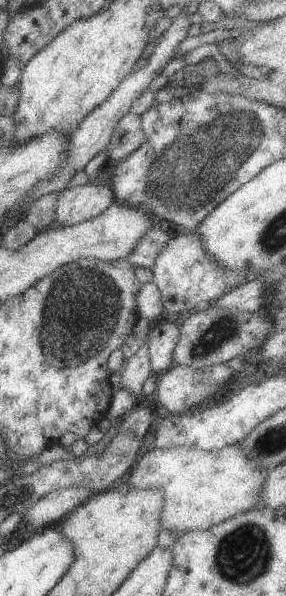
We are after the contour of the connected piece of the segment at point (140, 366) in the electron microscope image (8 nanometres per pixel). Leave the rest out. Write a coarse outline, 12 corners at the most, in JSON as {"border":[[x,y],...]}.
{"border":[[147,346],[121,369],[122,388],[141,396],[153,374]]}

